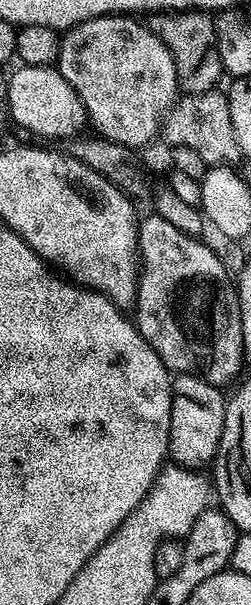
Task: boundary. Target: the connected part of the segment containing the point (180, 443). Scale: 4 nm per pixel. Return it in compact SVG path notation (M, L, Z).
M176 375L172 381L172 404L170 405L170 429L168 430L168 455L171 462L189 469L204 469L211 464L219 449L224 422L226 421L226 395L217 384L206 381L200 375Z

